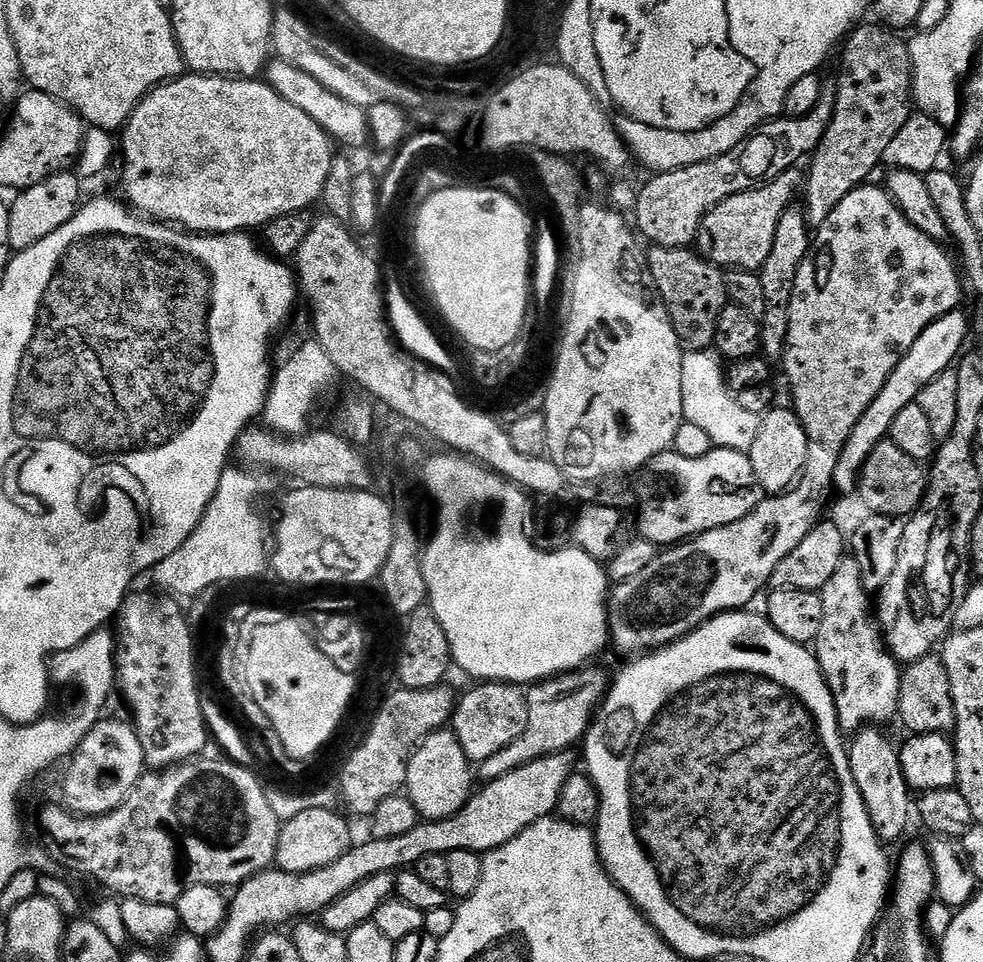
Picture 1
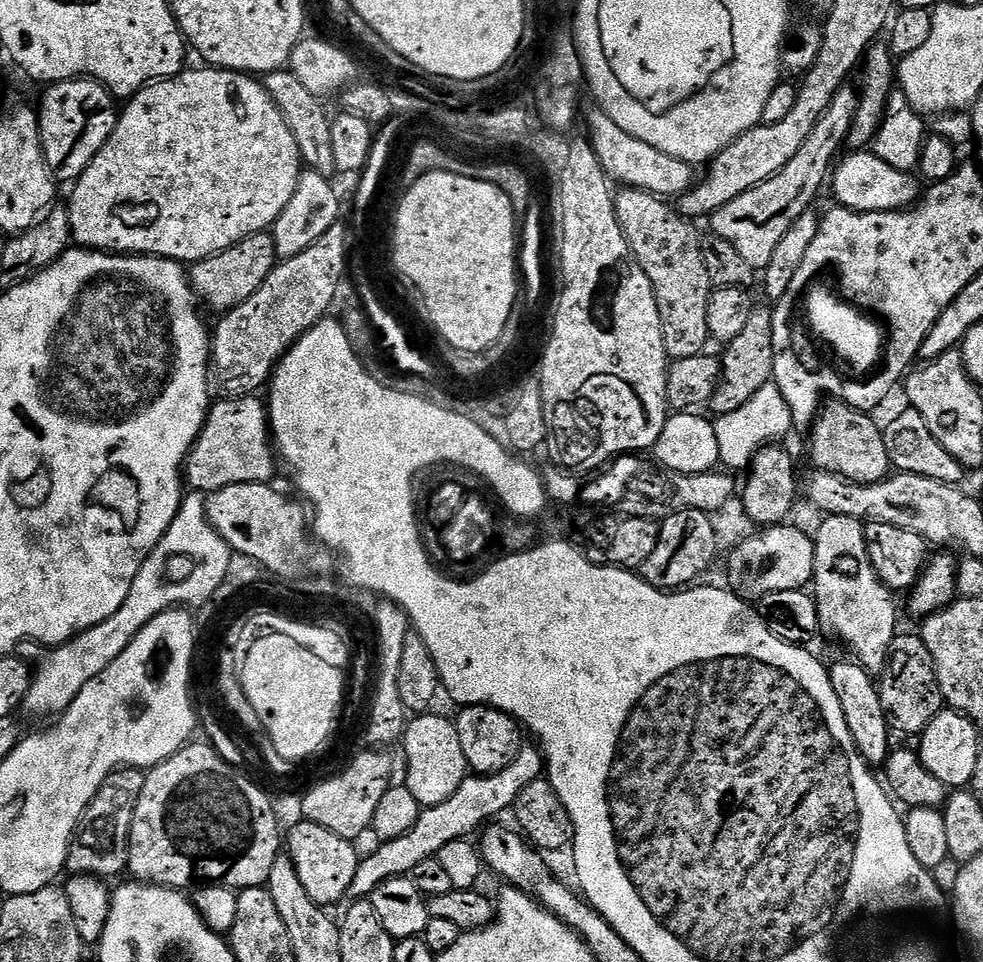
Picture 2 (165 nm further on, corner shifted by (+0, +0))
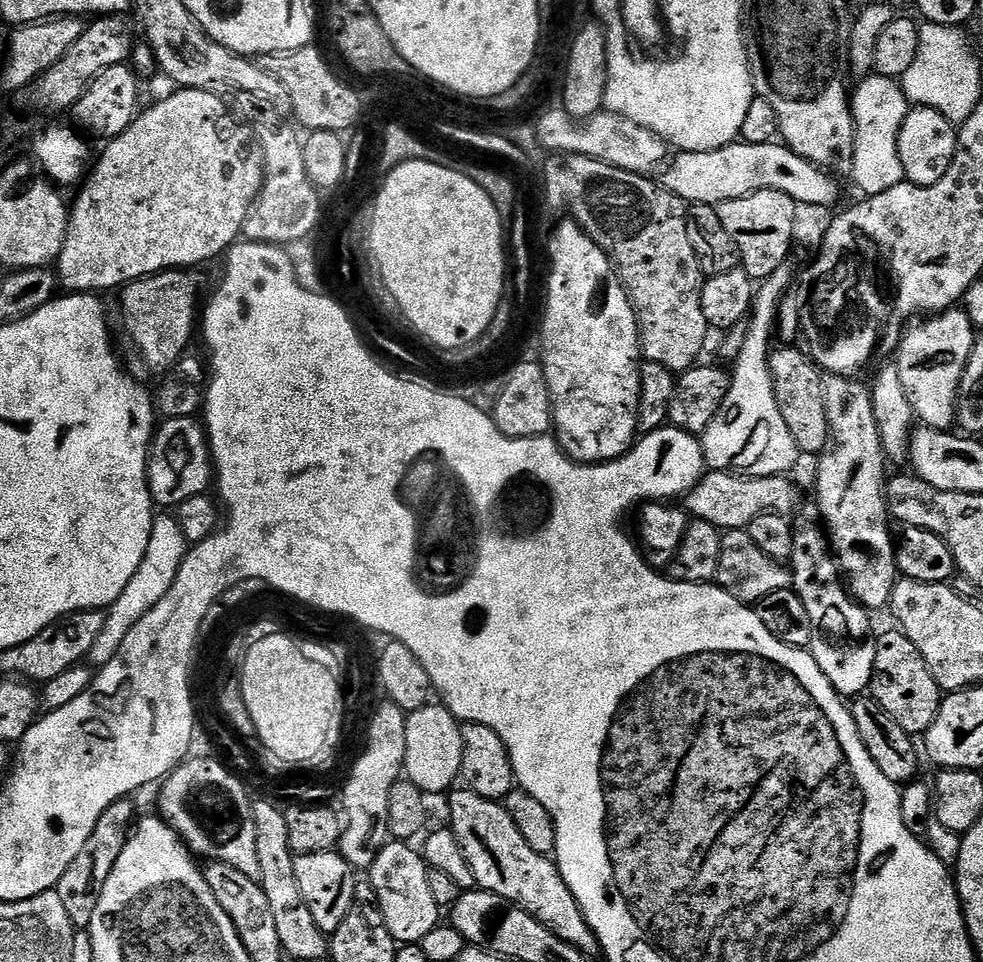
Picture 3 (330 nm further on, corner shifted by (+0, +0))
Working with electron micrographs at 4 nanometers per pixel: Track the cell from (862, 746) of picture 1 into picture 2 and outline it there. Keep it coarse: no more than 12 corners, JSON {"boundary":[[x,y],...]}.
{"boundary":[[828,668],[854,746],[869,766],[894,747],[873,673]]}

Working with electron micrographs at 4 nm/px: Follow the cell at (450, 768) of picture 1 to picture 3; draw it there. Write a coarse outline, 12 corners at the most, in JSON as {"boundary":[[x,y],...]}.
{"boundary":[[443,703],[406,716],[403,775],[426,794],[461,779],[461,721]]}

